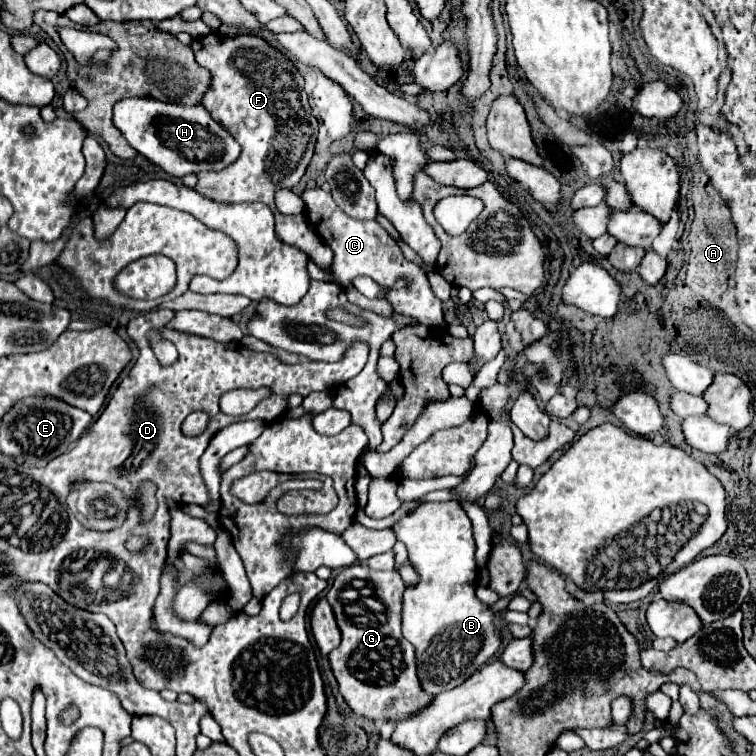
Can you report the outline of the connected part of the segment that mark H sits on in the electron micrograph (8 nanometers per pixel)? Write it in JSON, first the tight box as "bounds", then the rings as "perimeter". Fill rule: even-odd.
{"bounds":[114,97,240,177],"perimeter":[[[128,97],[114,105],[114,125],[126,137],[130,147],[172,177],[184,177],[198,171],[220,171],[240,155],[240,145],[220,127],[204,107],[164,103],[152,97]]]}

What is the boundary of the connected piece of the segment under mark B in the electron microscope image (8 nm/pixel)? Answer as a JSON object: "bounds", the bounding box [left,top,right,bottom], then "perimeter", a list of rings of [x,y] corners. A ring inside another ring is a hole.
{"bounds":[394,503,500,695],"perimeter":[[[422,503],[398,523],[394,523],[396,539],[402,541],[408,549],[410,561],[420,575],[418,585],[406,589],[402,603],[402,635],[416,649],[416,665],[420,687],[426,693],[438,695],[446,689],[454,689],[462,685],[474,671],[484,667],[484,663],[498,651],[500,635],[494,631],[492,619],[494,611],[488,611],[488,605],[478,601],[475,595],[477,587],[477,567],[474,563],[476,544],[472,531],[472,521],[466,511],[454,503]]]}

